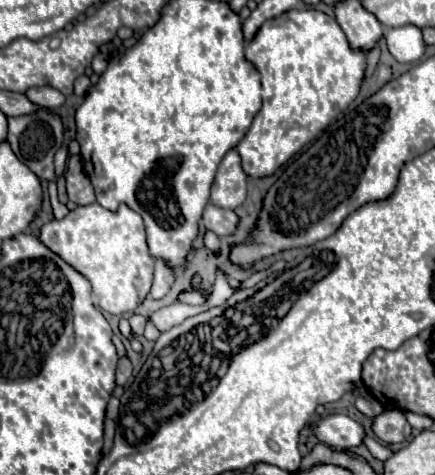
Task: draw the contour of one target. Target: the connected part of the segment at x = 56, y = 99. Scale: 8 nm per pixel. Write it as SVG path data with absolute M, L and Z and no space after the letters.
M30 87L24 95L34 105L48 107L48 109L58 109L64 103L64 95L58 89L54 89L54 87Z

